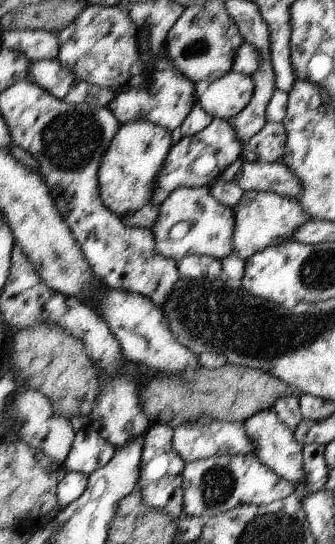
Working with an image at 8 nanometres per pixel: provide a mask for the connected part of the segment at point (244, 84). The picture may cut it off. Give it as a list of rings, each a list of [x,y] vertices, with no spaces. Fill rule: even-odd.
[[[230,70],[216,82],[210,82],[197,99],[204,111],[213,118],[229,120],[249,105],[255,91],[256,81],[253,76]]]

